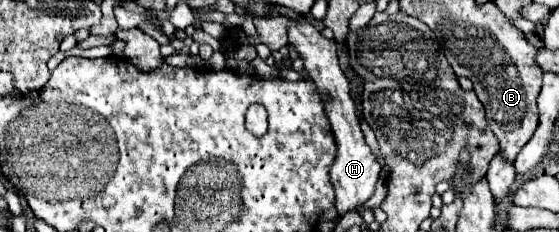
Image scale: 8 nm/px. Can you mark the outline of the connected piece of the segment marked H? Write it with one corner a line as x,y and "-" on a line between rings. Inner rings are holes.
290,18
290,24
288,24
288,42
302,58
308,78
316,84
316,90
322,96
324,110
332,126
332,134
336,140
336,158
330,168
330,182
334,186
336,210
340,216
344,216
348,210
362,210
362,204
374,194
374,186
382,166
376,162
368,144
364,142
364,134
356,118
354,102
350,98
350,84
338,66
338,54
336,54
338,44
334,40
324,38
312,24
302,24
298,28
298,20
294,18

